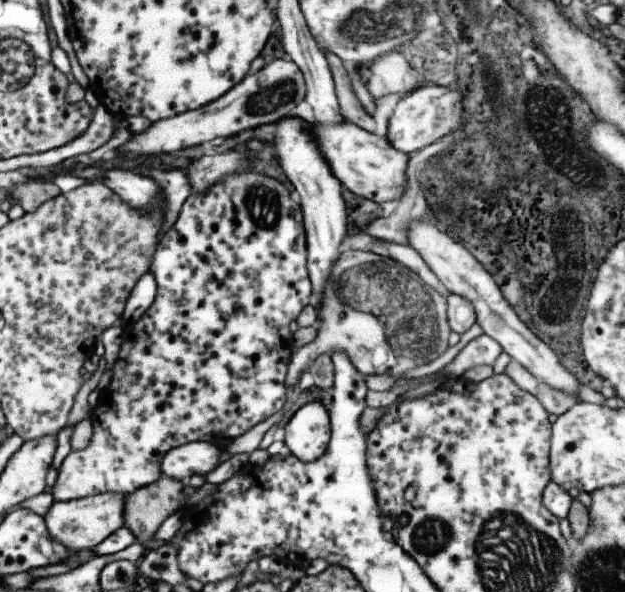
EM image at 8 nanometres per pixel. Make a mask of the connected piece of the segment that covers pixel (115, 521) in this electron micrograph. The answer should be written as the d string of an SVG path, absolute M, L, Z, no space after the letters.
M104 492L72 501L53 501L43 516L49 536L64 544L70 553L79 549L93 548L123 526L125 497L124 494Z

